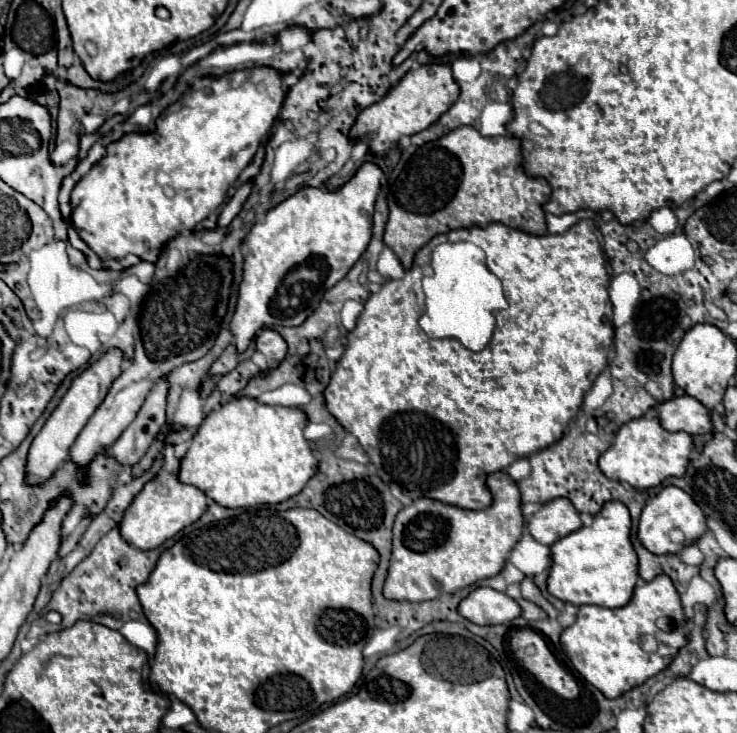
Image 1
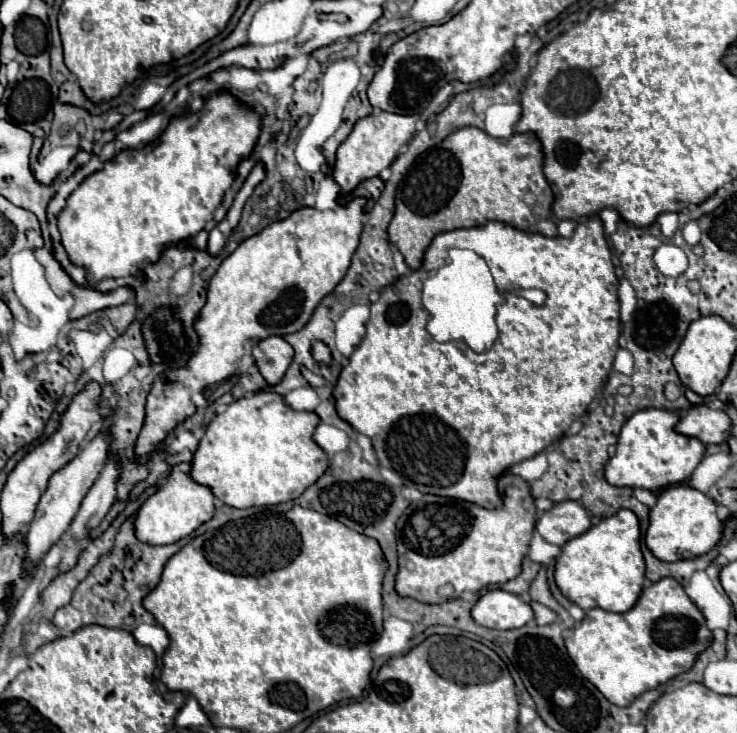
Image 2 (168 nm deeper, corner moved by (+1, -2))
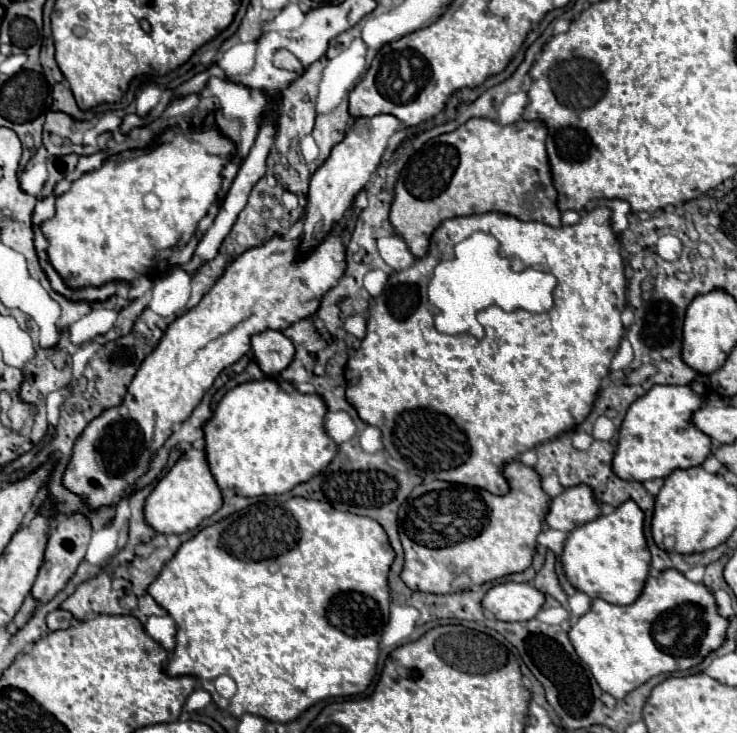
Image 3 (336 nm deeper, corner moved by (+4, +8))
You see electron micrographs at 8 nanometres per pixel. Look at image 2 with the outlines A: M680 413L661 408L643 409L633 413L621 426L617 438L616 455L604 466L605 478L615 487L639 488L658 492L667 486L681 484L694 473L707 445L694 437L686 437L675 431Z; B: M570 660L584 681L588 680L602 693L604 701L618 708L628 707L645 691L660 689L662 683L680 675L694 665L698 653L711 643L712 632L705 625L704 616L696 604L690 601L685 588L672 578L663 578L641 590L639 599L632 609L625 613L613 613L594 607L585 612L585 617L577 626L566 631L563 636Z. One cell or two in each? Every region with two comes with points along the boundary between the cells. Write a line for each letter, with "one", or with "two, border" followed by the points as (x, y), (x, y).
A: one
B: one

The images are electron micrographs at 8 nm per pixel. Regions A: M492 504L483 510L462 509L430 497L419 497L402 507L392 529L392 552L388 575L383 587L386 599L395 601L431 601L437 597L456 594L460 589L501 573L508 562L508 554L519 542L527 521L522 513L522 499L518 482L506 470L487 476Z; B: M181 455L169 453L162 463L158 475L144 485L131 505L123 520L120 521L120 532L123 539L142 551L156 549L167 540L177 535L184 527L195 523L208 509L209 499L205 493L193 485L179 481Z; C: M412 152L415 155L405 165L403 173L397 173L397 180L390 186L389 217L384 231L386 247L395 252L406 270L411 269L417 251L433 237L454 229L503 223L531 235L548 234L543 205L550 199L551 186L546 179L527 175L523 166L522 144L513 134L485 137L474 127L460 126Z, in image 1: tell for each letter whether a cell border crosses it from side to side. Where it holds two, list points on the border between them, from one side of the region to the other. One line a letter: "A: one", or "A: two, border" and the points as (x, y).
A: one
B: one
C: one

